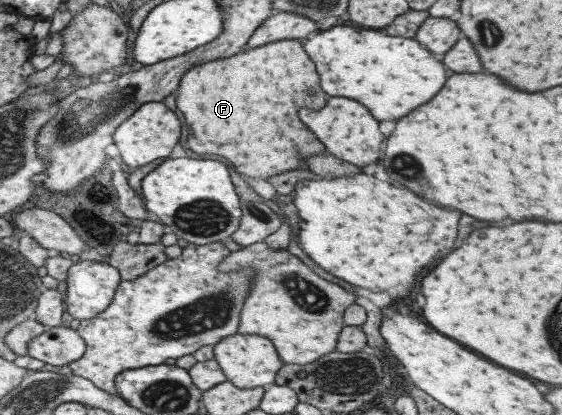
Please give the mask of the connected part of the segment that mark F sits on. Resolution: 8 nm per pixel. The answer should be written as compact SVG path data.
M281 39L267 44L263 44L255 48L247 48L245 52L239 51L237 54L233 54L223 59L215 59L197 66L193 66L190 70L187 70L181 79L179 80L175 98L177 109L183 113L185 119L185 125L187 126L187 143L186 146L195 154L217 154L227 158L237 173L248 176L249 178L267 178L274 174L279 174L285 171L291 171L291 169L299 169L299 166L303 166L303 158L307 158L309 154L317 154L317 152L323 152L323 146L311 136L311 132L303 126L303 122L297 118L297 110L299 108L313 108L313 110L319 110L323 108L327 96L321 92L319 88L319 78L313 70L312 60L307 56L307 53L303 50L303 41L300 39Z

